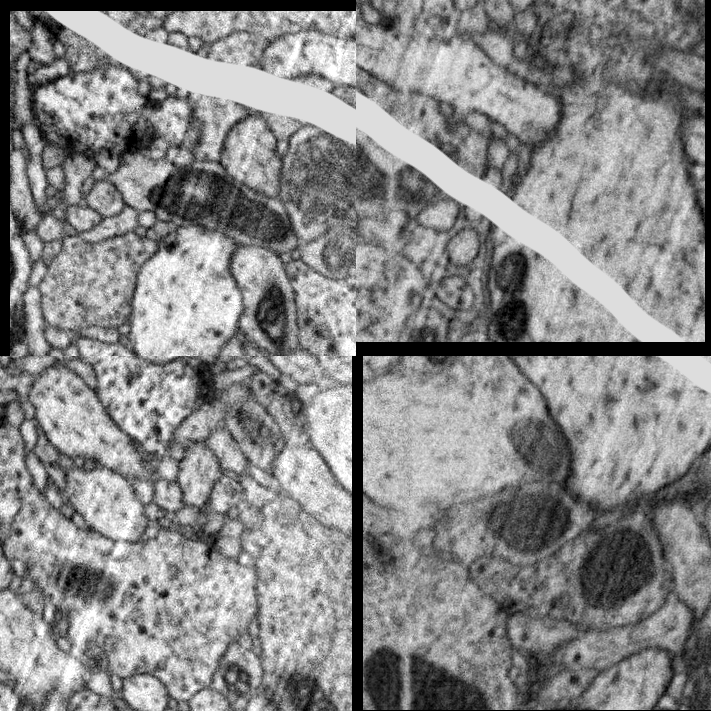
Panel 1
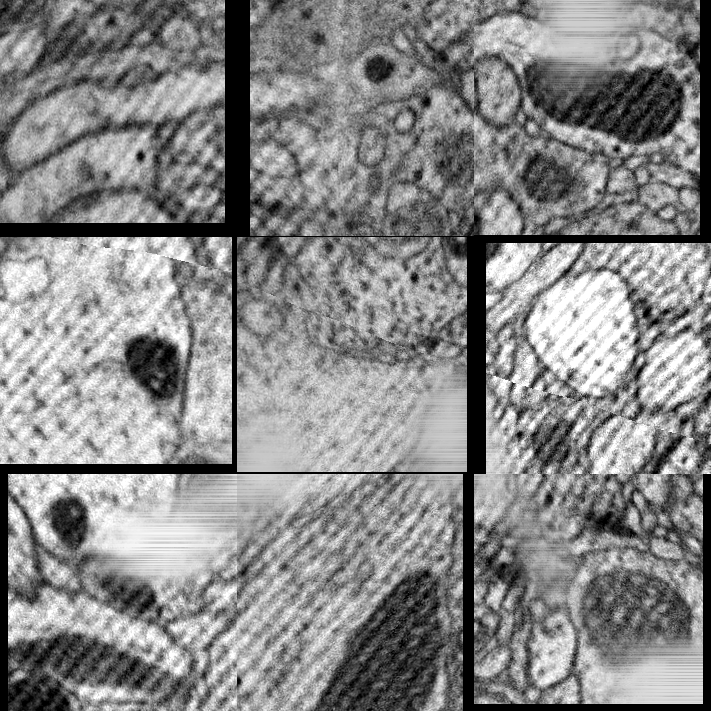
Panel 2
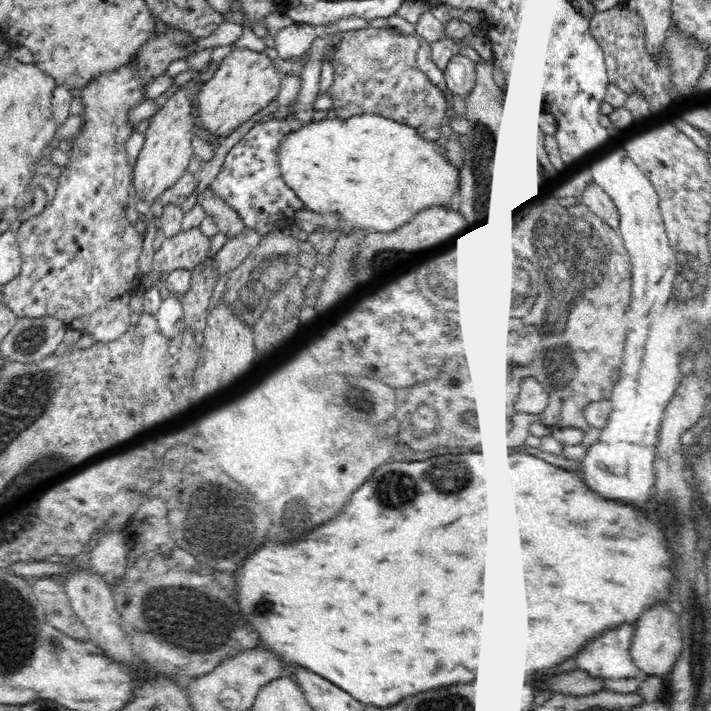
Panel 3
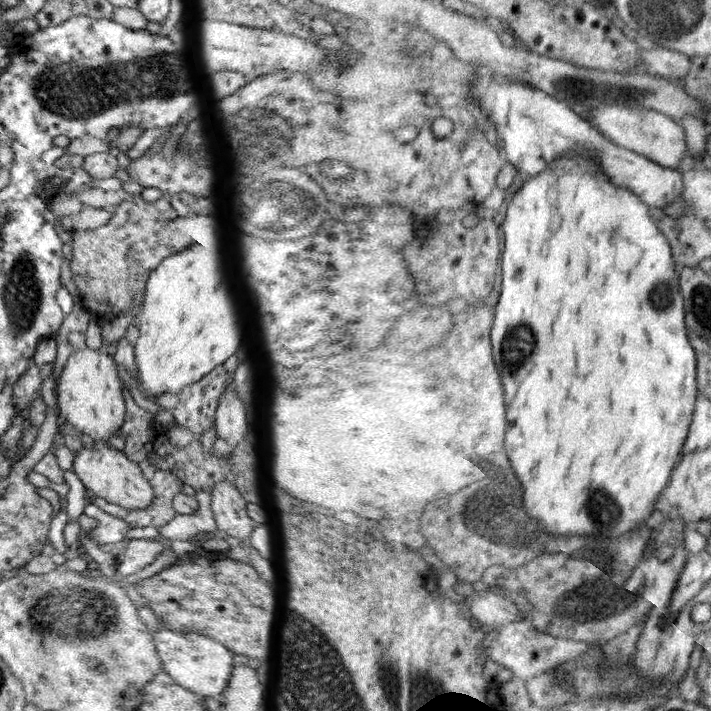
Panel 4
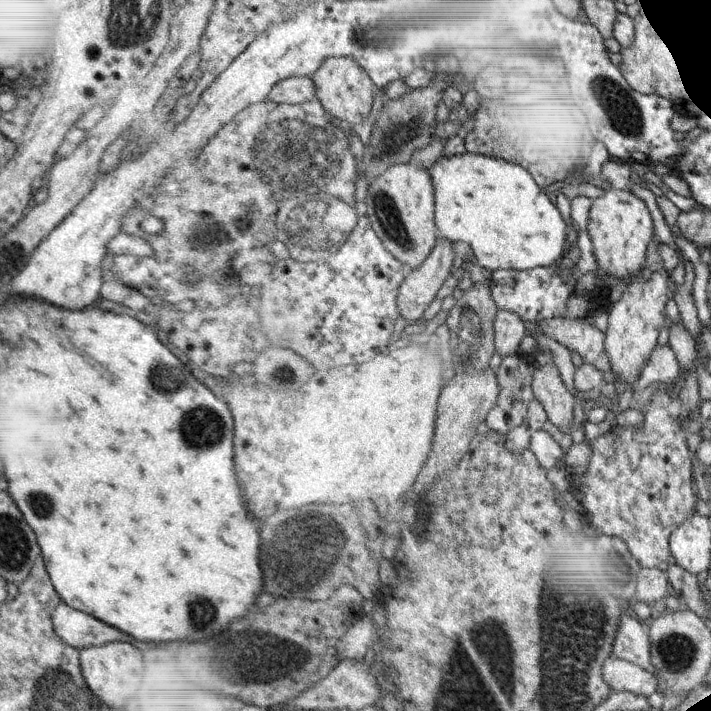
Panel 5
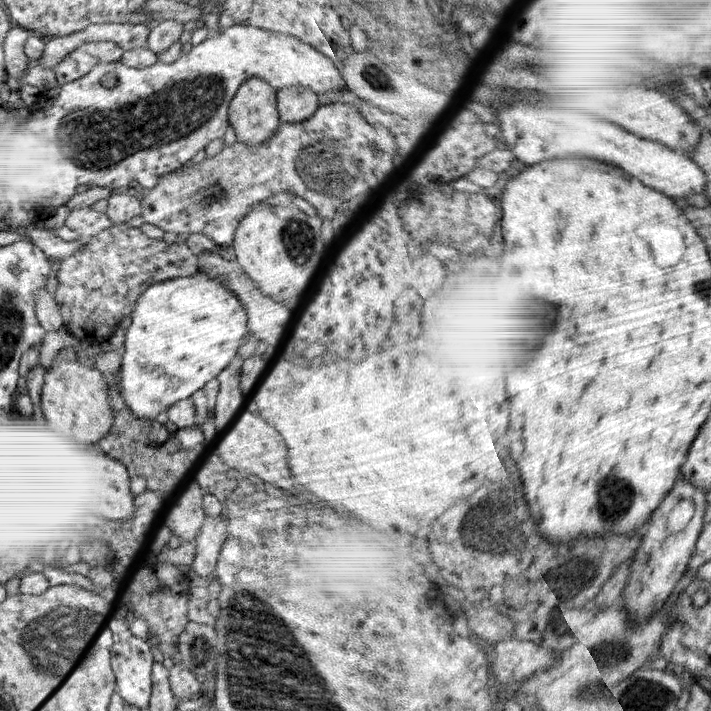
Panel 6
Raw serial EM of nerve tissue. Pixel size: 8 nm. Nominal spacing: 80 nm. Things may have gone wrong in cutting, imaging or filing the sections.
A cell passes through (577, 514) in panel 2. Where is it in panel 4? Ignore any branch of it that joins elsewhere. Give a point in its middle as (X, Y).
(166, 484)

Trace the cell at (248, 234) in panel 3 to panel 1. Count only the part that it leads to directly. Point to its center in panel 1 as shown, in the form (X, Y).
(228, 453)

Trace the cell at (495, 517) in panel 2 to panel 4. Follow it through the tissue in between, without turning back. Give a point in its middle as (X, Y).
(228, 503)

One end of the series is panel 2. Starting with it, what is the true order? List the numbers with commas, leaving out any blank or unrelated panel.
2, 6, 4, 5, 3, 1

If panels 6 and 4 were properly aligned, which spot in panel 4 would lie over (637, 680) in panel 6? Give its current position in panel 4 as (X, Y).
(671, 710)

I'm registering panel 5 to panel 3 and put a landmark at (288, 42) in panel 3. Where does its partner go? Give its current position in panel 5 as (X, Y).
(616, 177)

